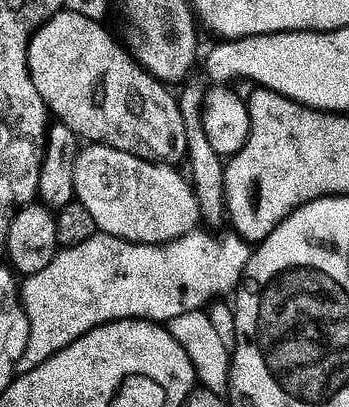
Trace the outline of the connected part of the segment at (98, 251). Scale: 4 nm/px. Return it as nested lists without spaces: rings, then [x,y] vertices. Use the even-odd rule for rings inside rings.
[[[96,234],[84,244],[60,251],[45,270],[22,281],[21,299],[31,333],[27,349],[17,361],[18,371],[37,370],[49,357],[100,324],[118,320],[170,322],[186,312],[206,309],[206,304],[222,292],[230,293],[240,283],[244,261],[235,260],[234,250],[222,248],[214,235],[201,235],[167,244],[131,244]]]

